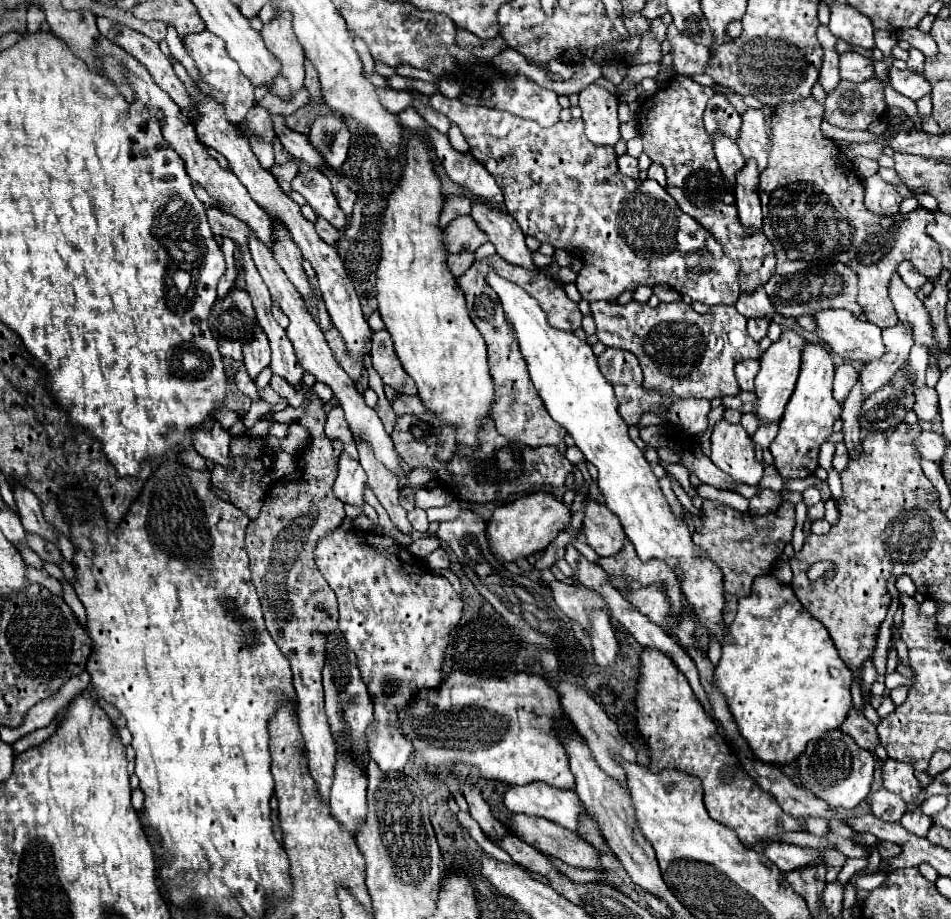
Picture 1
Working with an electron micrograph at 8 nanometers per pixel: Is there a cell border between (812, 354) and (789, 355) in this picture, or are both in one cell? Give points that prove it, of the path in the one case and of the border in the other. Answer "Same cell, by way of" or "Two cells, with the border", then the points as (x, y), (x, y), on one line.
Two cells, with the border (780, 422), (785, 407), (795, 390), (800, 373), (802, 352), (808, 343)

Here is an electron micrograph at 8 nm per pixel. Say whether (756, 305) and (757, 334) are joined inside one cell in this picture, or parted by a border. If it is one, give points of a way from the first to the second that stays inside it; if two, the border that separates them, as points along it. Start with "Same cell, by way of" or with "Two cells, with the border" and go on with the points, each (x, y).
Two cells, with the border (748, 320), (750, 318), (772, 316)

